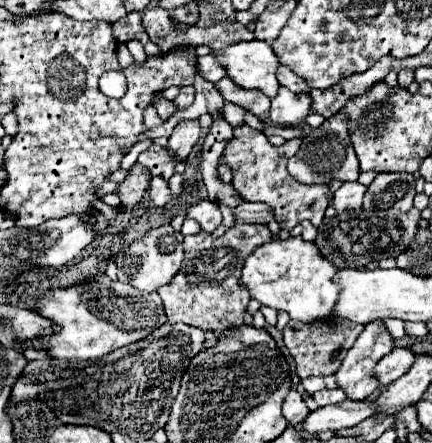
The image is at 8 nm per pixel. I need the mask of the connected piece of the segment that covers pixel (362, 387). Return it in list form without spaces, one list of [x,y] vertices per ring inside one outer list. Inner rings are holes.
[[[371,322],[357,338],[355,346],[347,352],[341,368],[335,372],[337,388],[341,388],[349,400],[365,400],[377,388],[379,382],[371,378],[375,364],[393,350],[393,338],[385,330],[383,322]]]

